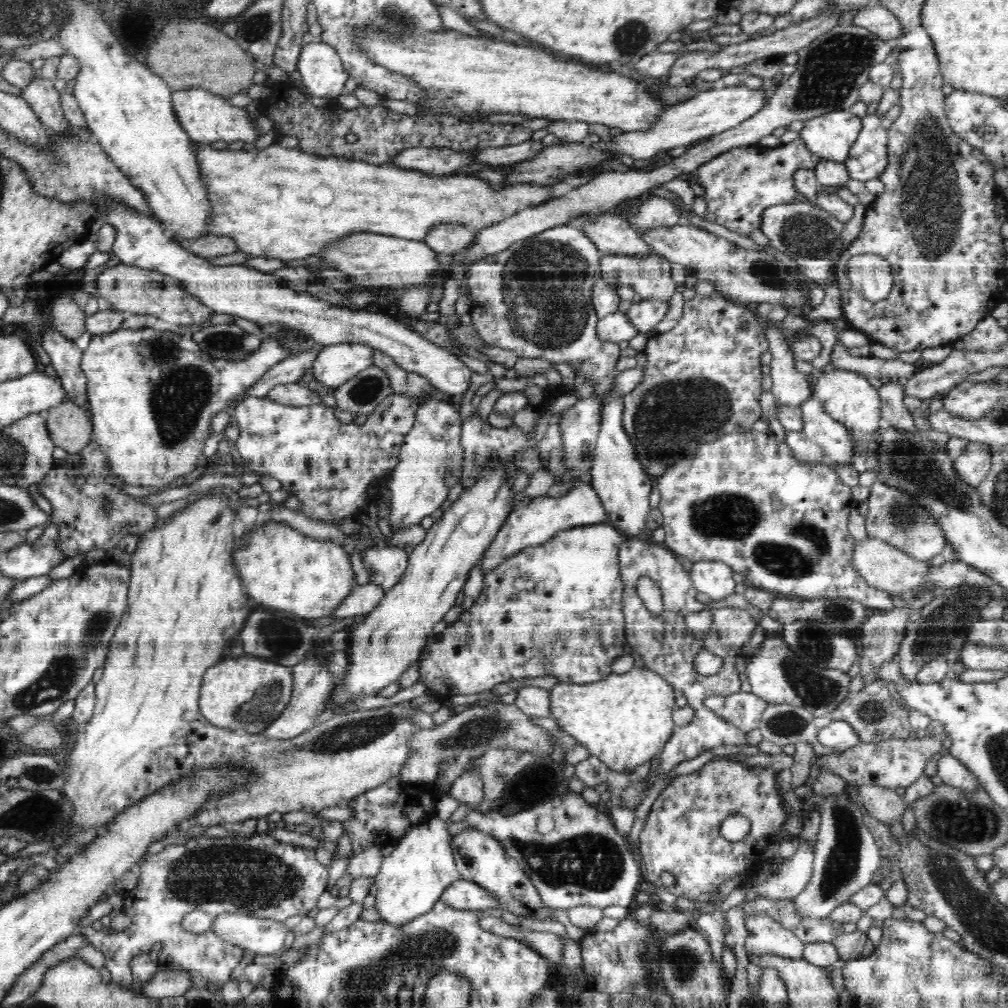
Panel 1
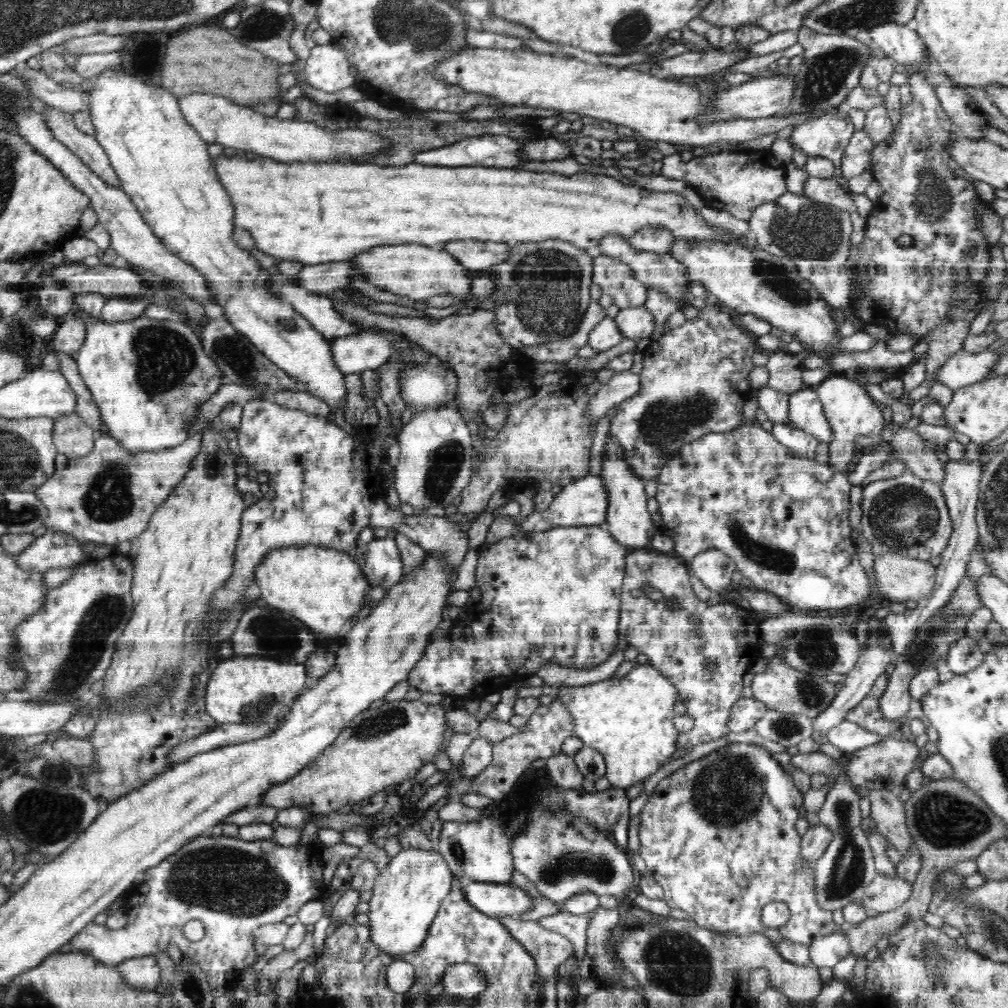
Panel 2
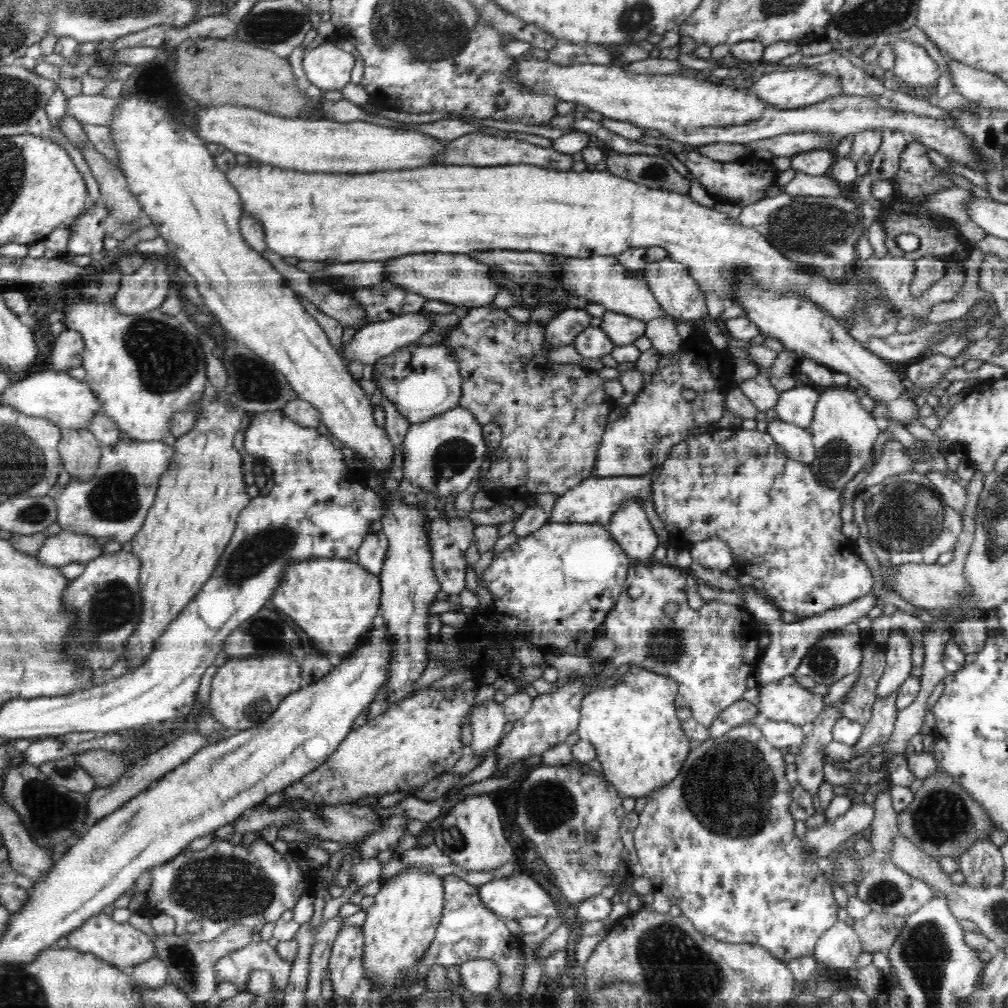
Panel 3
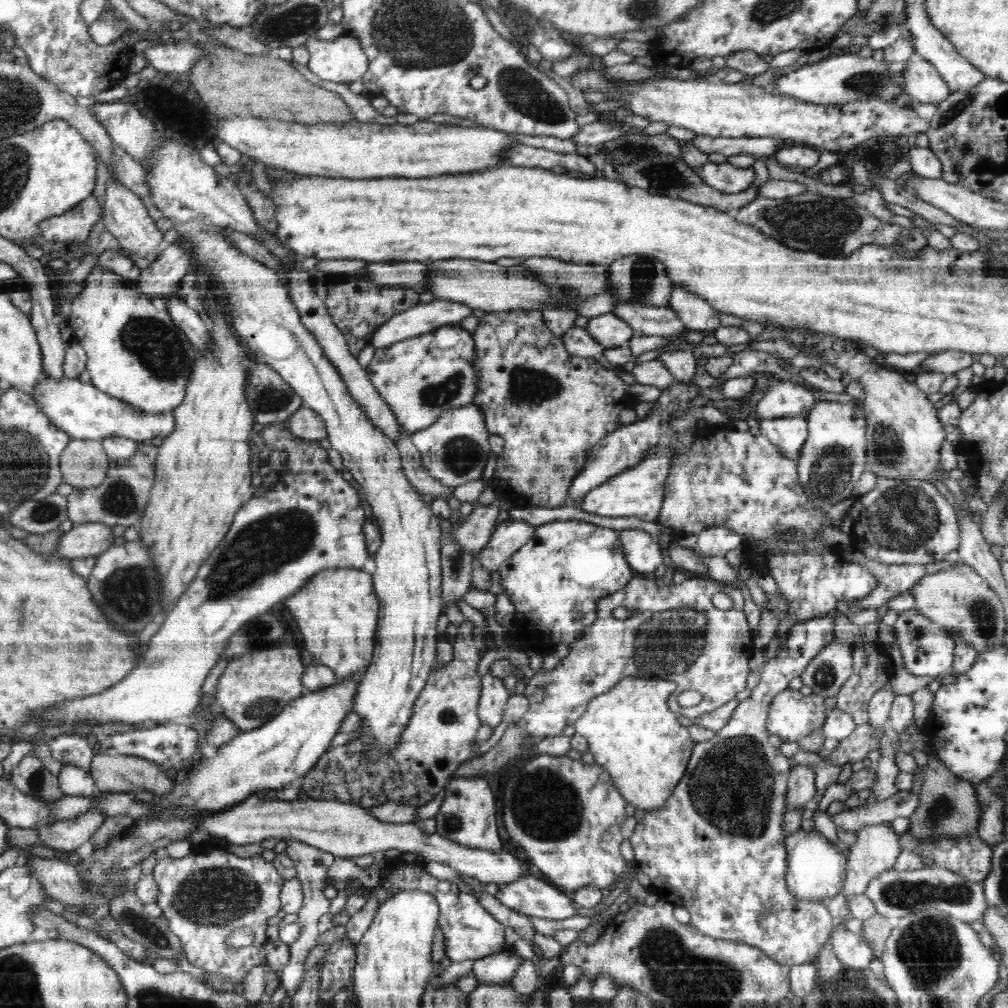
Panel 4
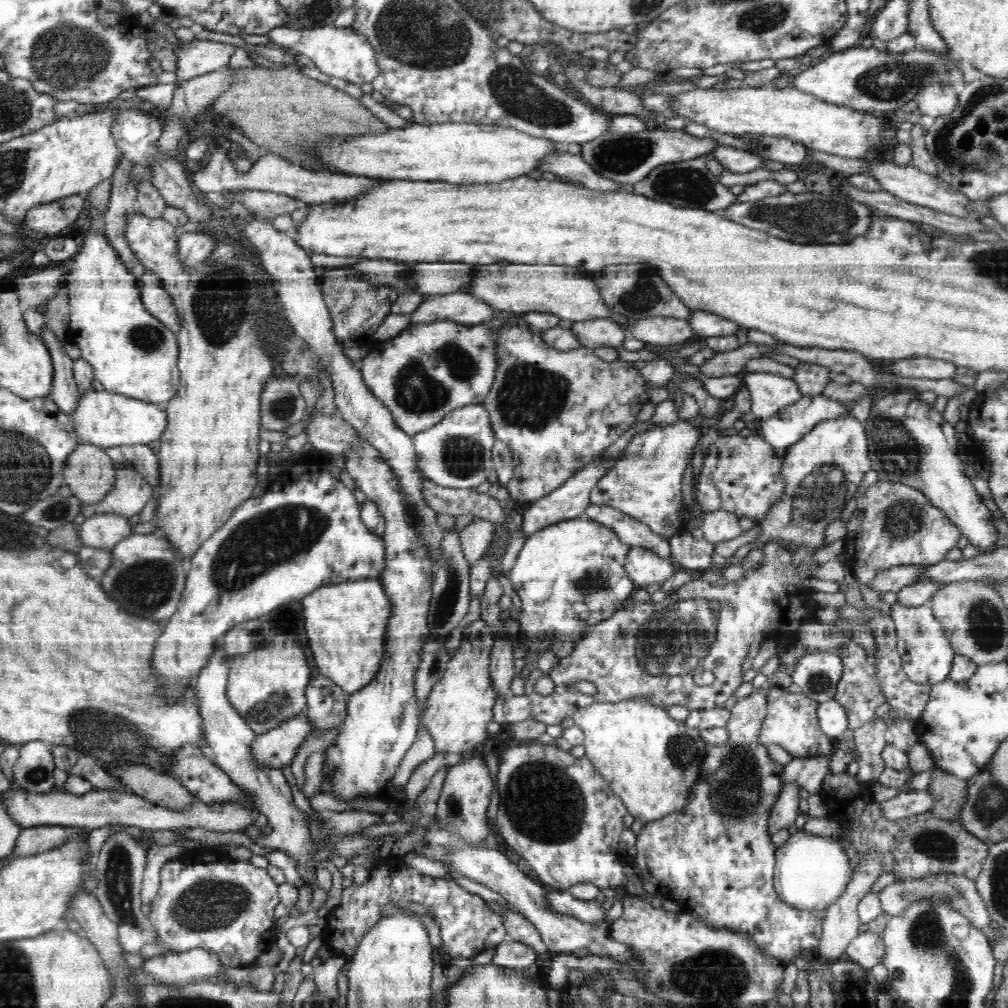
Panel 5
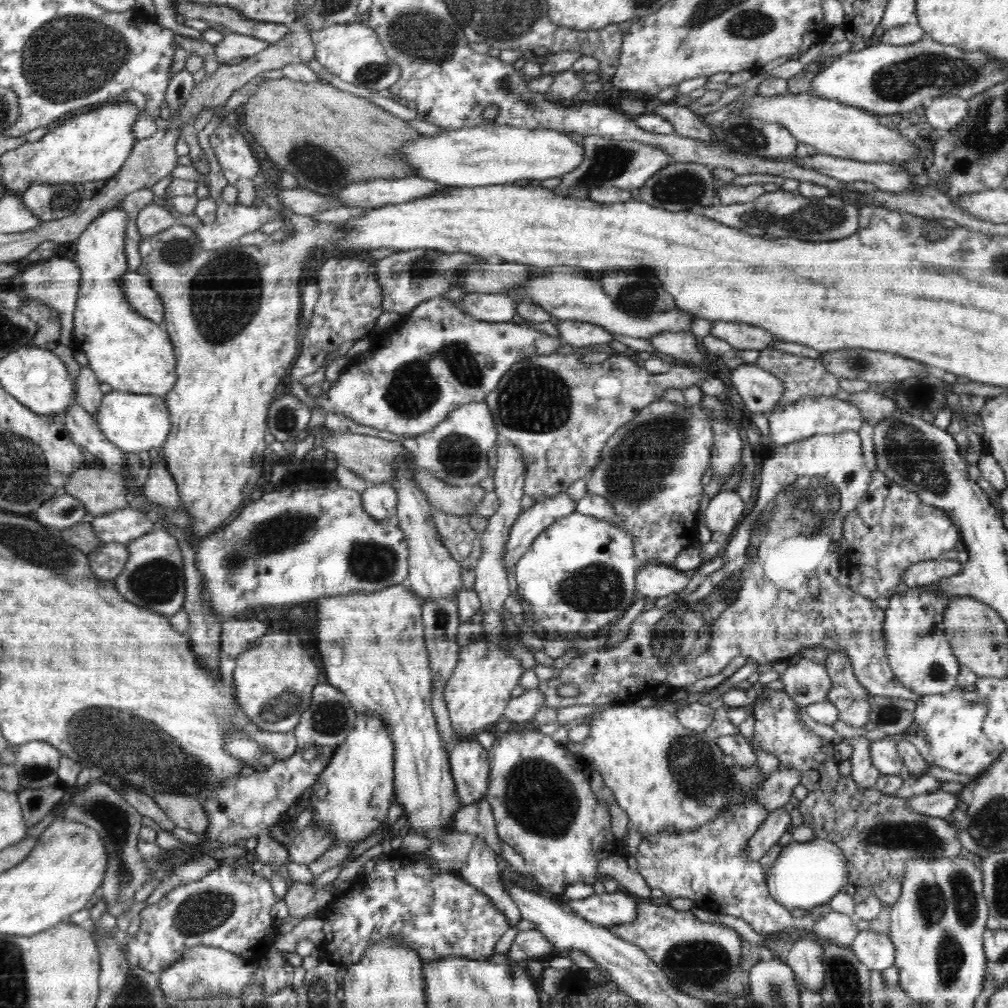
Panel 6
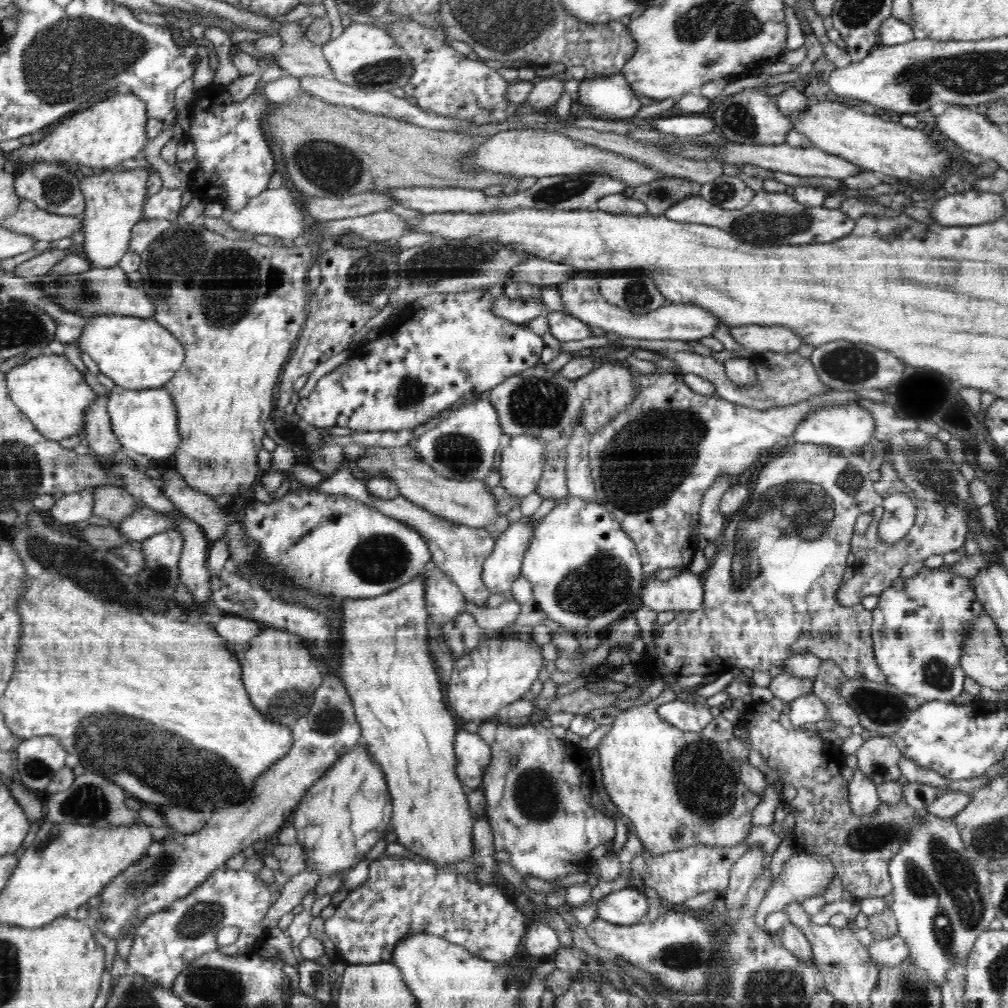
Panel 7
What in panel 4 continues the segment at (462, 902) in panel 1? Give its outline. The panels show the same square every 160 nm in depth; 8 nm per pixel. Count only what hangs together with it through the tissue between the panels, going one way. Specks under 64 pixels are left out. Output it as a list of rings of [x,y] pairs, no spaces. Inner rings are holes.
[[[532,875],[500,884],[494,896],[504,906],[530,917],[557,921],[585,913],[575,904],[571,894]]]

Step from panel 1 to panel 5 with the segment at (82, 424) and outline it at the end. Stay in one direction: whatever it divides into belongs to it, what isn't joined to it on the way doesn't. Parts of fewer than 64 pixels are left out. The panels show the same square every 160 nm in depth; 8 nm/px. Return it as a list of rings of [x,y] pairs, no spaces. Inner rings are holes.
[[[81,442],[68,456],[63,478],[72,495],[84,505],[99,504],[116,483],[117,467],[104,448]]]

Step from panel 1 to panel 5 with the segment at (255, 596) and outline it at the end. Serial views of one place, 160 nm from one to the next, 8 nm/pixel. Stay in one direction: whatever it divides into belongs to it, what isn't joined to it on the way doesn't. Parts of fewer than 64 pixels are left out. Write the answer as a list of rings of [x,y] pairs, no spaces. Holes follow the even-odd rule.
[[[355,579],[320,586],[302,598],[305,630],[319,674],[333,680],[350,695],[376,678],[384,658],[386,630],[392,605],[379,580]]]

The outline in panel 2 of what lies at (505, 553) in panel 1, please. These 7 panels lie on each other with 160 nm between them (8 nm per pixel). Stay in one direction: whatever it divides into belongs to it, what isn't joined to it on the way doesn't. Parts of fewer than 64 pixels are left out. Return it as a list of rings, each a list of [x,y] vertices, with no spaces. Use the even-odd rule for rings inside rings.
[[[587,475],[585,478],[575,480],[575,482],[564,487],[546,510],[535,510],[529,514],[521,524],[521,529],[514,532],[514,535],[519,535],[522,532],[544,532],[556,527],[605,526],[608,506],[609,493],[604,480],[601,476]]]

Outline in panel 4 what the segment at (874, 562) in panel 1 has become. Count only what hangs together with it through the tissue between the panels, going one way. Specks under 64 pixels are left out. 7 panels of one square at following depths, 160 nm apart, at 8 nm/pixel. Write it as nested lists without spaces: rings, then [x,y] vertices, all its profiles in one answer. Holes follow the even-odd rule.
[[[960,564],[956,569],[926,576],[914,588],[911,588],[910,593],[916,599],[916,610],[922,615],[926,615],[932,622],[938,623],[942,629],[945,629],[954,638],[961,638],[966,644],[974,648],[979,655],[982,652],[994,650],[1002,644],[1007,624],[1004,605],[985,579],[980,577],[970,566]]]

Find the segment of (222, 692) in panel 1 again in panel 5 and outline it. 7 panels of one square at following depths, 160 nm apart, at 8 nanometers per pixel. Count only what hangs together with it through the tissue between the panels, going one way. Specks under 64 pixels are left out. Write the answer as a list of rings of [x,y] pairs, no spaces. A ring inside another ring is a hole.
[[[262,646],[252,652],[235,655],[231,659],[226,694],[230,705],[260,735],[270,732],[284,720],[290,720],[307,709],[305,692],[311,679],[312,672],[300,646]]]

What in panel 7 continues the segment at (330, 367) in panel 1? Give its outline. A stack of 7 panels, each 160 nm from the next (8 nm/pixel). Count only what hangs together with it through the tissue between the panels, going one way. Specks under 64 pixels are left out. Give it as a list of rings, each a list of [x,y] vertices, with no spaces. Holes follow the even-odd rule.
[[[502,295],[492,299],[491,308],[496,316],[516,324],[523,324],[532,320],[532,318],[542,316],[544,310],[546,310],[546,304],[541,297],[530,300],[512,300],[506,295]]]

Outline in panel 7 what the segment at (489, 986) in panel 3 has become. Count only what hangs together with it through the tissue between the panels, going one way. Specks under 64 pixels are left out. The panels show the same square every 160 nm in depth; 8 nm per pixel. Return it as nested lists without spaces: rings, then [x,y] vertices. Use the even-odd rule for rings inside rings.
[[[533,922],[523,939],[527,954],[533,957],[549,956],[561,949],[560,938],[556,930],[544,922]]]

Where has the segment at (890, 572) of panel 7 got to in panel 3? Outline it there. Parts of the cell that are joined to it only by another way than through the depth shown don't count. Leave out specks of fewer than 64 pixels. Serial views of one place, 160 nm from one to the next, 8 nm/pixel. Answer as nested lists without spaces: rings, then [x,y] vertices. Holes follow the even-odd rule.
[[[908,472],[890,476],[868,489],[857,492],[854,503],[854,522],[859,526],[861,536],[870,544],[882,566],[898,567],[907,563],[935,564],[943,552],[956,551],[959,536],[963,531],[963,516],[947,503],[930,483],[926,475]]]

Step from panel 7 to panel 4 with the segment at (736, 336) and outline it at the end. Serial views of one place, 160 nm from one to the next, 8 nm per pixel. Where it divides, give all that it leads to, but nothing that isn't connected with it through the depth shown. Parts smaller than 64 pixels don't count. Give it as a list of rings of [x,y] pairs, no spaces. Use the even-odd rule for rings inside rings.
[[[677,284],[673,286],[668,304],[672,310],[676,311],[686,331],[712,333],[722,326],[719,311],[704,298],[688,292],[683,286],[677,286]]]

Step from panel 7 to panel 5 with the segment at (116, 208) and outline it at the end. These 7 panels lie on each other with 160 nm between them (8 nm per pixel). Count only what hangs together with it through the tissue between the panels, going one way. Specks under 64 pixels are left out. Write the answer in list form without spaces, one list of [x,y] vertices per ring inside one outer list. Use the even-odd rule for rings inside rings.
[[[89,230],[83,235],[79,249],[72,259],[66,287],[70,309],[69,337],[79,347],[81,358],[92,365],[94,378],[104,389],[161,406],[176,396],[181,379],[177,367],[179,350],[176,333],[164,326],[138,302],[136,277],[124,266],[104,232]]]

